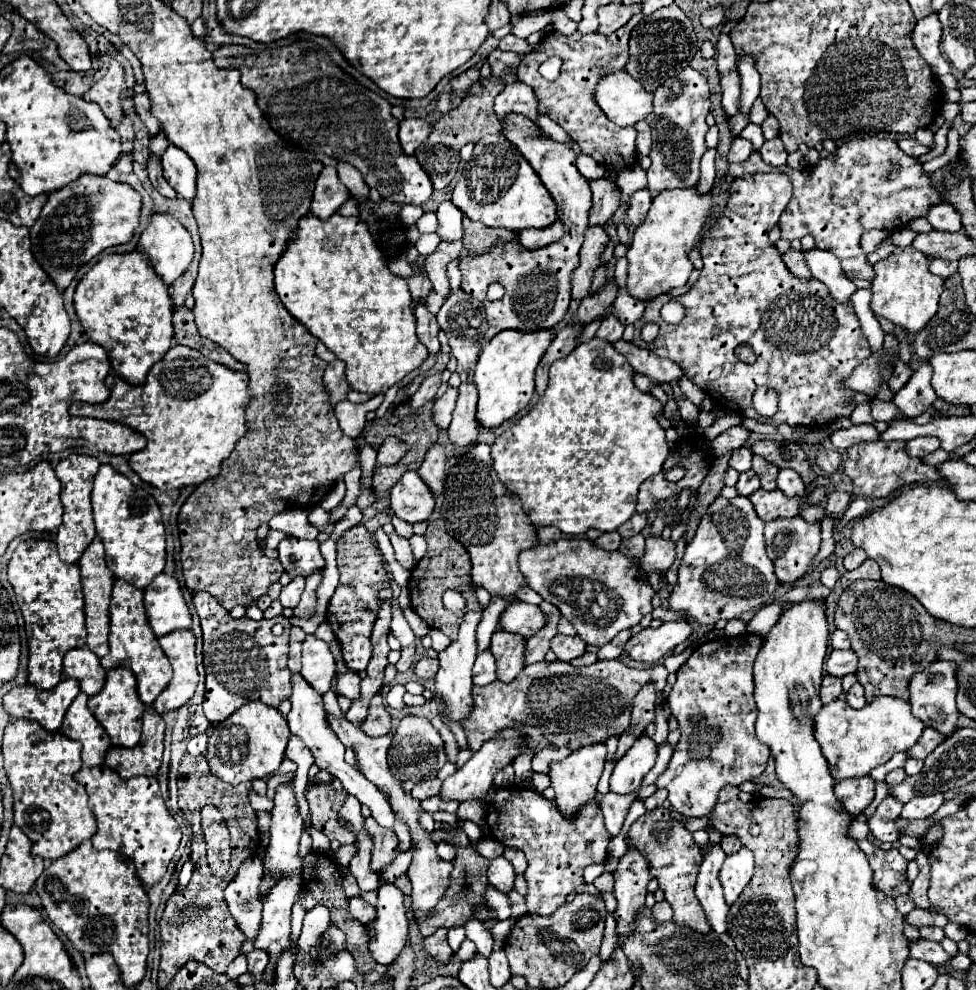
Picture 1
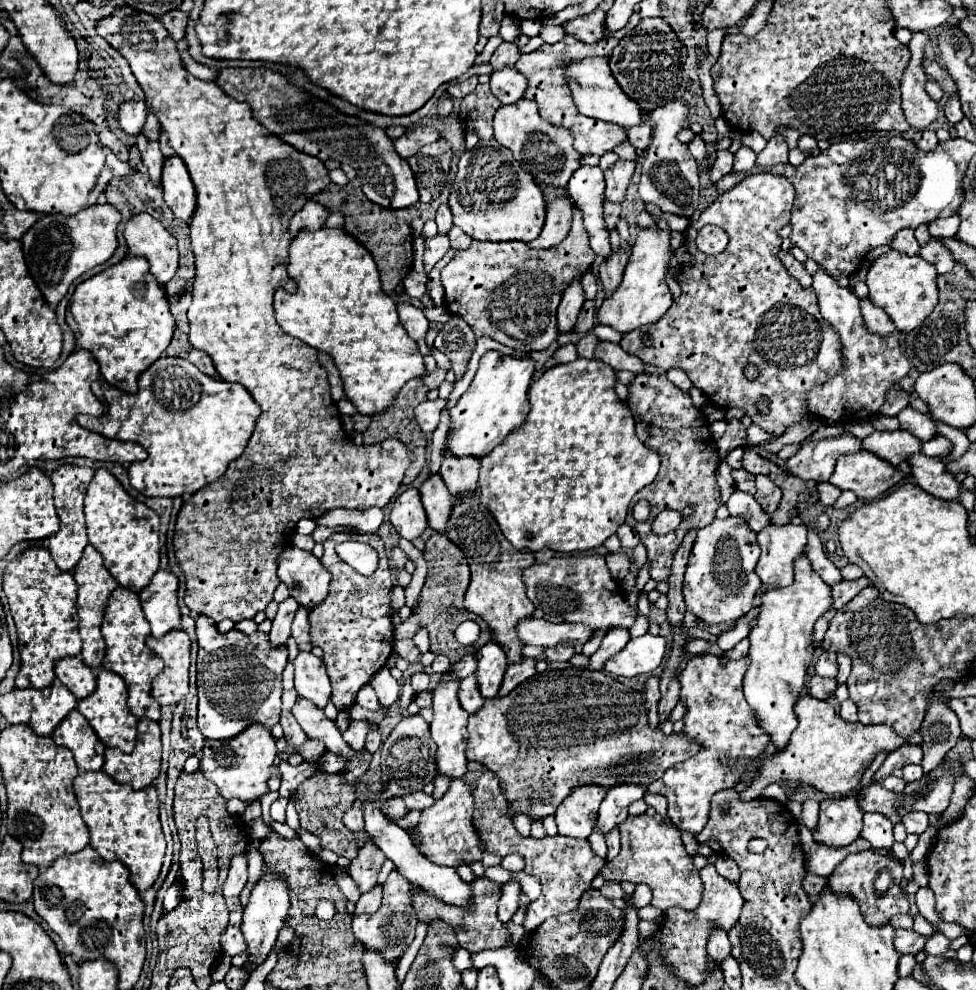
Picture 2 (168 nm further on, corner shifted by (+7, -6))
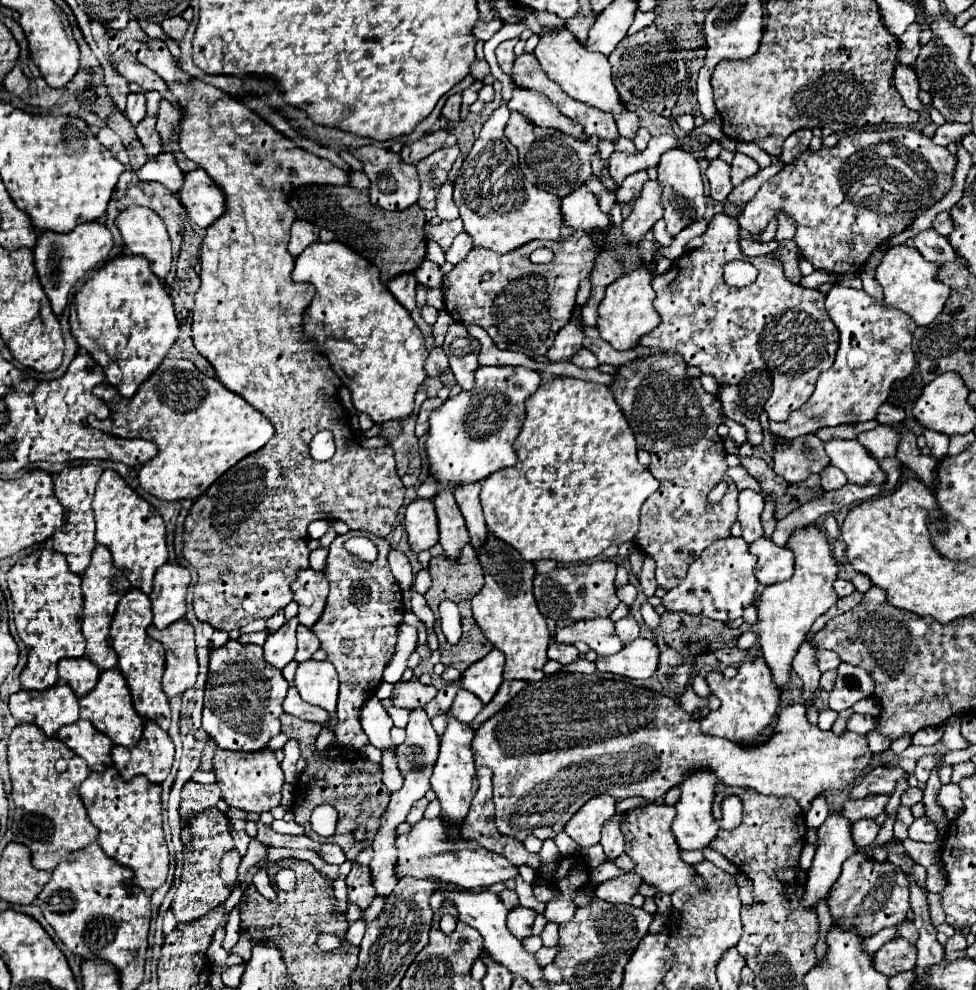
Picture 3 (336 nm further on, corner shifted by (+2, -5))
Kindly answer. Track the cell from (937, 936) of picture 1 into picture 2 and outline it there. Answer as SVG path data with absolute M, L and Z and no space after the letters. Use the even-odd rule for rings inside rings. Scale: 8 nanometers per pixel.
M936 933L936 935L932 935L932 937L926 941L924 953L928 953L928 955L942 955L948 947L950 947L950 939L944 937L942 933Z

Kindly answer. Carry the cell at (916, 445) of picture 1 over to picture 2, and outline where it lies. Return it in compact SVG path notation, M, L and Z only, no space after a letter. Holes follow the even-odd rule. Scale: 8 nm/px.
M898 429L898 431L874 431L870 437L866 437L862 441L862 449L890 461L892 465L900 465L908 457L920 453L922 439L918 439L912 433L906 433L902 429Z

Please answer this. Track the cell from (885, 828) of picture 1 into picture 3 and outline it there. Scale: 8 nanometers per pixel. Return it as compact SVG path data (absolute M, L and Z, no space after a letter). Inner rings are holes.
M857 820L855 824L851 824L851 838L857 846L857 850L863 850L865 846L873 844L873 840L877 838L879 826L873 820Z

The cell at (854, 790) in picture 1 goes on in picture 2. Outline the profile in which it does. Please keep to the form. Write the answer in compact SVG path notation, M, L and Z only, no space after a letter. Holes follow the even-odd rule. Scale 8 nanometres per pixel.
M852 793L846 797L826 797L820 803L820 821L814 833L814 841L824 845L850 845L862 831L860 795Z

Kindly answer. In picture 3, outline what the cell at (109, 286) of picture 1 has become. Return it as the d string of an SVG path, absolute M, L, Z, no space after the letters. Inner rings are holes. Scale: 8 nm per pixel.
M117 256L105 262L75 292L71 310L77 314L71 328L77 344L93 356L105 370L107 382L125 398L131 398L157 370L179 336L173 300L143 256Z

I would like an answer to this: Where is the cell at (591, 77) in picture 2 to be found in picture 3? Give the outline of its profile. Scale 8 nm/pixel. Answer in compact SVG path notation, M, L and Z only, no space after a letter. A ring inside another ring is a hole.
M551 28L545 34L539 34L539 44L535 46L533 54L539 60L543 72L553 82L557 82L563 88L563 92L569 94L571 98L611 114L619 114L625 110L625 104L619 100L611 80L609 60L605 56L599 56L597 52L587 52L583 44L577 42L575 36L571 36L571 32L567 32L567 28L559 28L559 30Z

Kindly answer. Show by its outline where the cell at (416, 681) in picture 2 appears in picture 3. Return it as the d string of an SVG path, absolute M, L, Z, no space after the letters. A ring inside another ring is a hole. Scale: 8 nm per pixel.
M411 680L411 682L397 682L395 684L395 692L391 696L393 706L397 708L407 708L407 710L415 710L425 706L433 696L437 694L435 686L425 686L419 680Z

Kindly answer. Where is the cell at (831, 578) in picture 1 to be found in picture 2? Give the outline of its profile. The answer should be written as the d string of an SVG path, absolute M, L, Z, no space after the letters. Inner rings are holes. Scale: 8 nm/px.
M828 609L828 611L816 621L816 625L814 625L814 641L816 641L816 645L822 643L822 637L824 637L826 629L828 629L828 623L834 619L834 615L836 615L836 609Z

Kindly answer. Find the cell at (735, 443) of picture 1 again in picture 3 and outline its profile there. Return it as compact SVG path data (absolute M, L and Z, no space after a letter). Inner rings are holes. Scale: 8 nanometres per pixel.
M835 284L829 290L825 306L839 330L837 358L833 366L819 376L815 392L799 410L793 410L785 422L769 422L773 434L797 438L825 426L873 420L879 406L885 404L893 382L907 378L915 368L917 360L911 350L911 340L917 326L911 316L877 302L865 294L865 290L847 288L843 284Z

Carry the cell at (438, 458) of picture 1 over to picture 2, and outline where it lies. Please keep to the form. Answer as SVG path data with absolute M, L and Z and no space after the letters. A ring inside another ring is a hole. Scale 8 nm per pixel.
M430 475L426 481L422 481L420 495L422 495L424 509L428 513L428 525L434 531L444 533L444 527L446 527L446 521L450 515L450 505L454 505L454 499L448 493L448 487L442 481L442 477Z

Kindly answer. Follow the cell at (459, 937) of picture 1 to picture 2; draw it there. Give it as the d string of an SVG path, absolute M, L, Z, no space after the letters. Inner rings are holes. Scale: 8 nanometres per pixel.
M456 947L456 949L454 949L454 955L452 955L452 963L454 963L454 967L456 967L458 971L464 971L464 969L472 967L470 953L468 953L466 949L462 949L462 947Z

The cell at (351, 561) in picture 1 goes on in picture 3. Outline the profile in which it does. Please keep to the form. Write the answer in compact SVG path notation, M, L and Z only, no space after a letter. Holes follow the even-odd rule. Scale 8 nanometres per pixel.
M351 530L343 536L337 536L329 546L325 576L329 580L329 596L327 606L319 622L311 628L321 642L321 648L327 652L327 660L335 666L339 674L339 702L337 702L337 726L335 736L339 746L363 750L369 740L359 724L361 706L375 694L381 684L381 676L385 666L391 660L391 652L395 652L397 628L403 620L403 596L397 586L389 564L387 554L391 546L385 538L377 538L369 532ZM351 536L365 536L375 542L379 548L379 556L375 562L365 562L343 548Z

